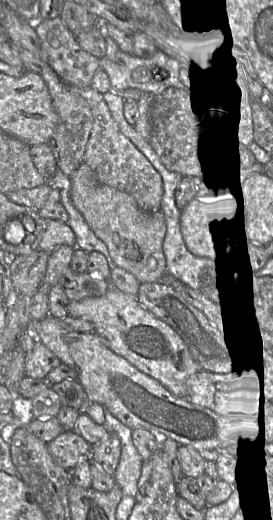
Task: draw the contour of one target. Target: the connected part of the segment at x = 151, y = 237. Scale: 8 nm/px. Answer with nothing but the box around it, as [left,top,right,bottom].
[70,162,167,283]

